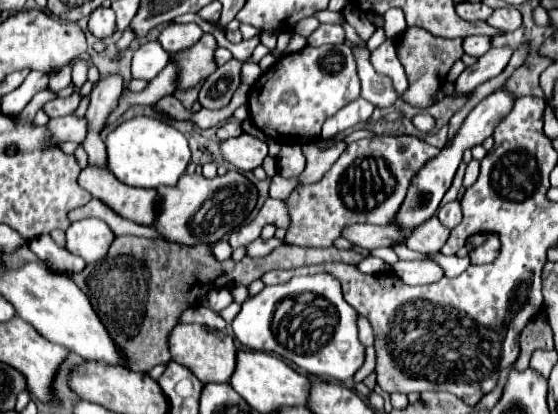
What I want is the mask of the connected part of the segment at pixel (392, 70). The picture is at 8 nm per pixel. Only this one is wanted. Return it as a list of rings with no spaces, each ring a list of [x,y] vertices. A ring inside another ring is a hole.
[[[387,39],[381,47],[377,47],[375,51],[371,51],[371,65],[375,71],[379,71],[381,75],[389,75],[395,83],[397,93],[401,95],[407,89],[407,79],[405,79],[405,71],[403,65],[397,59],[395,53],[395,43],[392,39]]]

